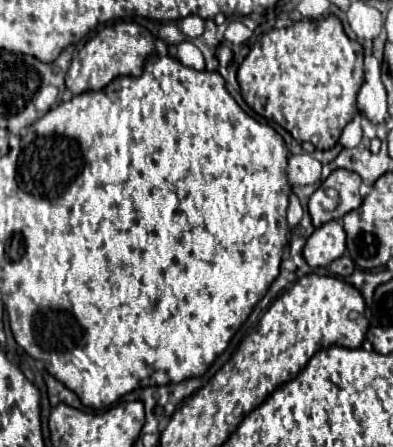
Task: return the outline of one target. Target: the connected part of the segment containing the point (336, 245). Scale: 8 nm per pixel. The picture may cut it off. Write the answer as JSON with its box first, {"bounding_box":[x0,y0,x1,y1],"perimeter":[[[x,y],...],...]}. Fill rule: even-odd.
{"bounding_box":[304,220,346,268],"perimeter":[[[336,220],[320,226],[308,238],[304,246],[304,258],[312,268],[328,266],[336,258],[340,258],[346,250],[346,234],[344,226]]]}

